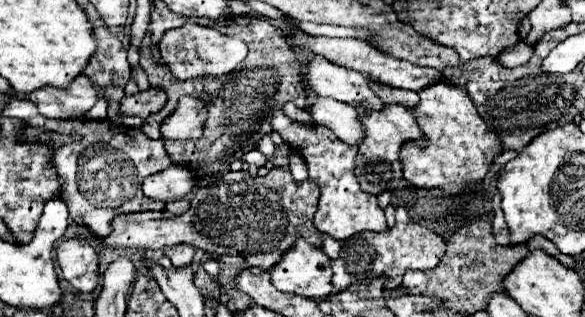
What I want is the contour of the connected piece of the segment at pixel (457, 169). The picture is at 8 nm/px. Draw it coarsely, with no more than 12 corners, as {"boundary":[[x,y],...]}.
{"boundary":[[462,86],[418,92],[424,134],[400,148],[412,186],[458,196],[486,176],[500,140]]}

